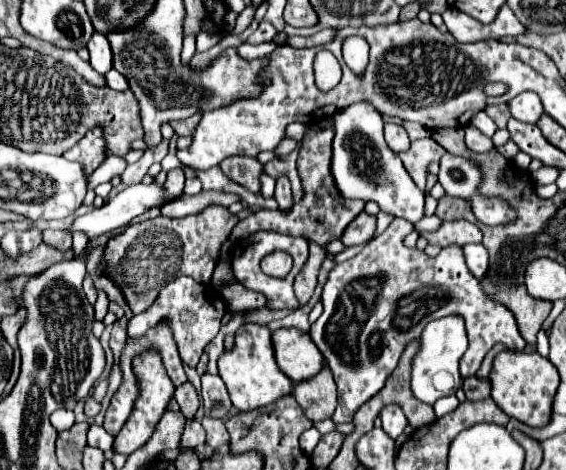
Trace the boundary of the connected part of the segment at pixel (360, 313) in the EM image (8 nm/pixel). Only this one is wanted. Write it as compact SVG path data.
M393 218L389 228L381 236L377 236L369 244L365 244L365 248L355 258L351 258L343 264L337 264L331 270L329 280L323 288L323 298L321 298L323 314L311 326L309 336L317 344L321 354L325 356L325 362L331 368L333 378L337 382L339 406L337 406L335 414L331 416L335 424L353 420L355 410L361 404L365 404L373 394L377 394L381 390L381 386L385 386L385 380L395 370L399 354L403 352L405 344L409 340L419 338L425 324L435 318L449 316L449 314L461 314L465 318L469 348L459 362L461 376L475 374L481 366L481 360L485 358L485 354L489 352L489 348L493 344L502 342L509 348L525 346L525 340L521 338L521 334L517 330L517 322L515 322L513 314L503 304L493 302L483 294L479 280L469 272L469 268L465 264L461 248L447 246L439 252L439 256L429 258L425 252L421 252L417 248L407 248L403 244L403 238L413 229L413 224L405 218Z

